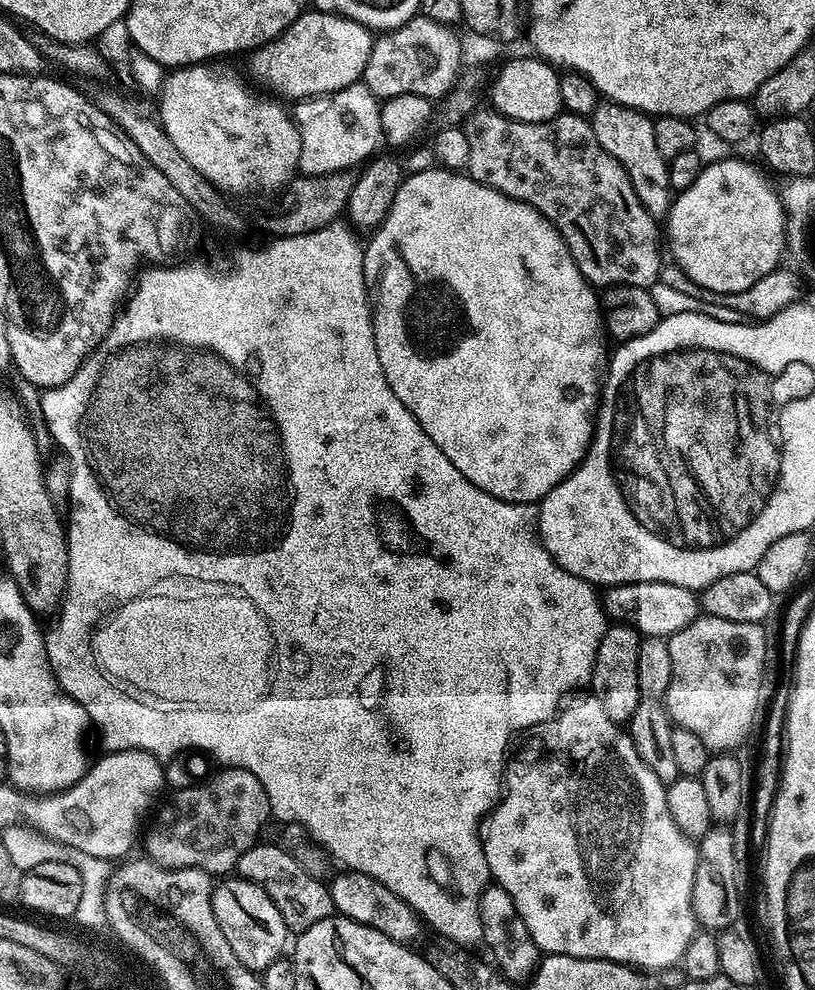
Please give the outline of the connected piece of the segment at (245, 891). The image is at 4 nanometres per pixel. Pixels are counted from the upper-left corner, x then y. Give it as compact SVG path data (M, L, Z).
M239 878L221 879L212 890L212 909L218 926L222 926L222 934L226 934L226 942L230 942L230 950L251 972L262 974L285 955L290 933L286 922L282 922L282 914L278 914L278 906L270 902L270 894L262 886Z

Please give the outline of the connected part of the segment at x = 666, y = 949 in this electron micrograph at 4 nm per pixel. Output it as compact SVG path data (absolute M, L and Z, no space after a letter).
M585 694L581 700L573 704L565 703L549 720L535 724L523 733L524 741L516 753L511 753L504 769L502 795L495 808L486 820L482 832L484 853L488 863L491 879L514 902L522 922L526 922L526 930L530 930L530 938L540 947L541 953L550 956L573 956L574 958L590 958L591 960L613 960L614 963L631 965L635 969L668 968L679 965L686 946L698 931L696 915L692 912L692 890L694 888L694 870L698 848L688 836L674 826L674 818L670 818L670 809L666 807L666 786L658 782L654 770L638 758L638 750L632 737L621 725L615 724L606 714L602 702L591 694Z

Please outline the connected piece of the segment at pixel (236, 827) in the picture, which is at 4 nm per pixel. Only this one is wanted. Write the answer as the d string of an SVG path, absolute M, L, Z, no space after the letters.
M224 766L216 771L200 784L175 789L172 797L159 805L156 821L142 836L147 859L159 868L197 868L220 878L231 873L238 858L261 839L260 831L272 816L262 782L245 768Z

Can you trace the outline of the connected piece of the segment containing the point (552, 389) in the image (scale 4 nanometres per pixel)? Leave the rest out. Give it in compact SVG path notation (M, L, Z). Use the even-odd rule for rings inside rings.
M433 166L425 172L405 175L386 218L371 236L372 241L364 248L364 287L368 290L368 303L372 305L378 362L382 362L382 374L386 374L390 390L394 390L398 402L418 418L418 426L430 434L430 442L466 474L473 488L505 504L532 504L543 500L551 488L561 484L578 467L592 444L602 381L610 359L601 297L582 270L578 270L562 234L536 208L487 188L467 174Z

